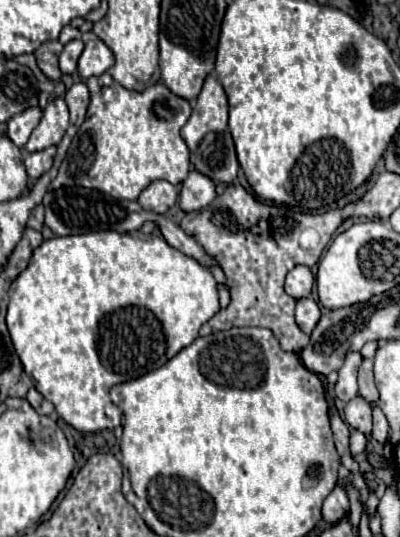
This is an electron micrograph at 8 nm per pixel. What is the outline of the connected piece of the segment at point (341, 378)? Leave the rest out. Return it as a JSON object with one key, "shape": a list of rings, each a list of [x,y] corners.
{"shape":[[[350,351],[346,355],[346,361],[344,361],[342,369],[338,371],[338,381],[336,381],[336,397],[338,399],[350,401],[358,393],[356,375],[358,375],[358,367],[360,367],[362,359],[364,357],[358,351]]]}

